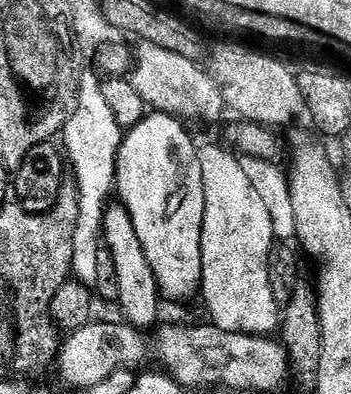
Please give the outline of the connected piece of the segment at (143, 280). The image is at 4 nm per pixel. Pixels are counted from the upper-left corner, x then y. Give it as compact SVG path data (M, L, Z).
M116 202L114 206L104 209L104 227L102 240L114 258L114 266L118 270L118 290L120 299L118 307L124 311L123 319L134 328L148 330L157 323L160 316L162 297L160 287L156 284L154 270L150 270L150 262L146 262L146 253L142 250L142 242L138 242L138 234L134 234L134 222L124 205Z

